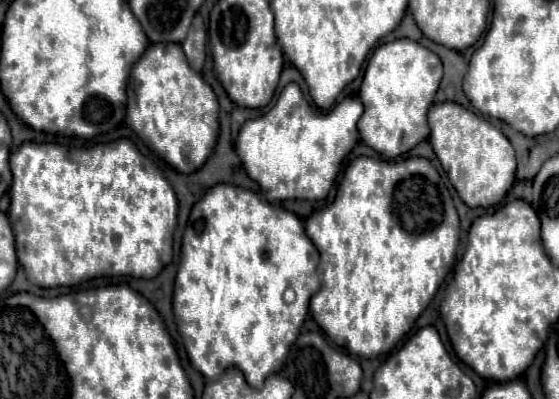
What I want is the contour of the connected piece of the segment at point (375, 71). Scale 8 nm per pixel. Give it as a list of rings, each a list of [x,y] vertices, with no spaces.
[[[396,39],[376,47],[360,85],[364,115],[358,121],[360,139],[380,155],[394,159],[428,139],[426,113],[442,79],[442,63],[436,53],[410,39]]]

